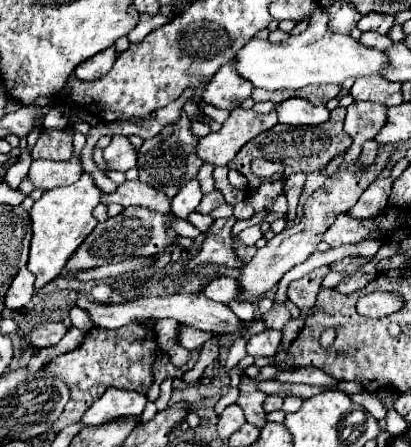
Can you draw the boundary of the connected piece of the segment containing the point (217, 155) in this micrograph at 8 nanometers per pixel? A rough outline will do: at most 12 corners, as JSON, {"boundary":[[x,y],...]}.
{"boundary":[[236,108],[196,154],[226,166],[248,140],[276,124],[276,110]]}

